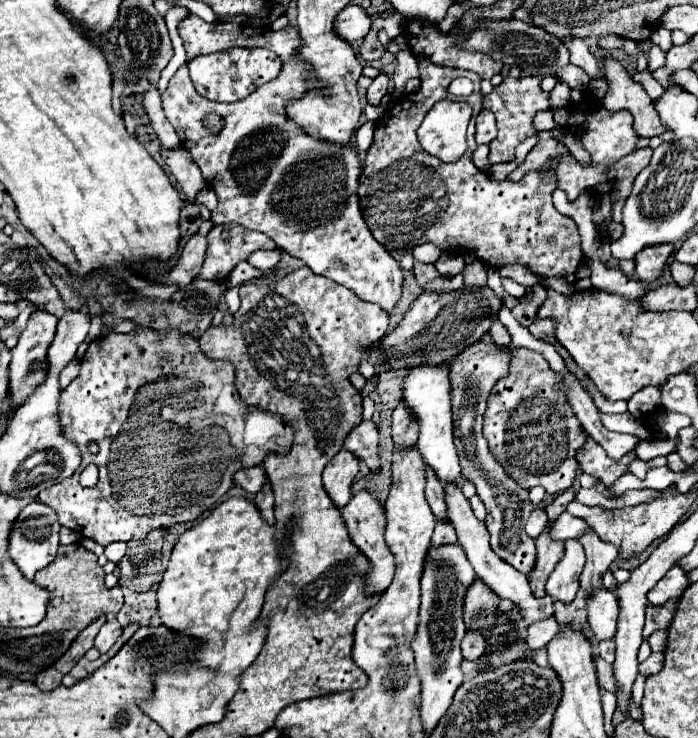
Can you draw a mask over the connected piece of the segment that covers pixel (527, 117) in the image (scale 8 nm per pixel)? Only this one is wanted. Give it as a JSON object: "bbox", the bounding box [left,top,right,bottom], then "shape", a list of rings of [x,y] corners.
{"bbox":[483,77,549,163],"shape":[[[507,77],[501,85],[497,85],[489,95],[483,99],[483,107],[495,113],[497,119],[497,137],[489,143],[489,161],[491,163],[503,163],[503,161],[515,161],[515,147],[523,143],[527,137],[533,137],[537,131],[533,129],[533,115],[535,111],[549,109],[549,95],[541,91],[539,77]]]}

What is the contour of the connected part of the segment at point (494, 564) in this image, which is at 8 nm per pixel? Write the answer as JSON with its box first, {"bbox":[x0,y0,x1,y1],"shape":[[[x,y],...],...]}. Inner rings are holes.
{"bbox":[445,487,553,623],"shape":[[[445,487],[445,495],[447,495],[447,519],[455,525],[457,529],[457,541],[459,545],[465,549],[467,553],[467,559],[469,563],[473,565],[477,577],[499,597],[507,597],[511,599],[513,603],[517,603],[521,607],[521,613],[523,617],[529,621],[529,623],[535,623],[537,619],[545,619],[549,615],[553,615],[553,599],[549,595],[541,597],[541,599],[535,599],[531,595],[531,589],[529,589],[529,581],[523,573],[515,571],[509,563],[505,563],[503,559],[499,559],[493,549],[489,547],[489,535],[487,535],[487,529],[485,529],[485,523],[481,523],[479,519],[475,519],[471,507],[469,507],[469,501],[463,497],[461,493],[461,487]]]}

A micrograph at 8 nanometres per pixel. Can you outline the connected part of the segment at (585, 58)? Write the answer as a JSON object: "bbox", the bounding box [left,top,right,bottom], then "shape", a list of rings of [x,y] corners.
{"bbox":[567,39,599,81],"shape":[[[573,39],[567,43],[567,49],[571,51],[571,63],[581,67],[591,81],[599,79],[599,65],[597,65],[597,59],[595,55],[589,51],[589,47],[585,45],[583,39]]]}

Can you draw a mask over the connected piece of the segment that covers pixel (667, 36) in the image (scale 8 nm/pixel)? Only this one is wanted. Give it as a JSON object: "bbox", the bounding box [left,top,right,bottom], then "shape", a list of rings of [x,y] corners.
{"bbox":[650,27,673,52],"shape":[[[659,27],[659,29],[657,29],[653,35],[651,35],[650,41],[655,45],[659,45],[661,50],[665,52],[667,52],[673,46],[671,41],[671,31],[663,27]]]}

